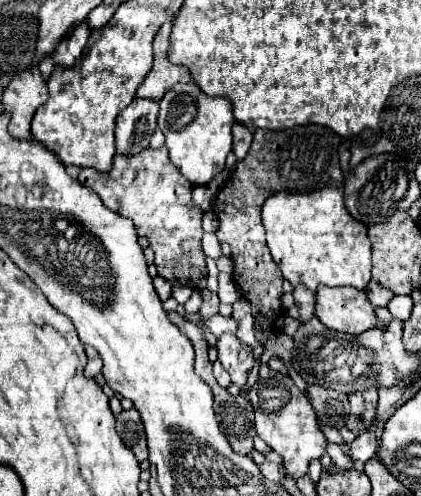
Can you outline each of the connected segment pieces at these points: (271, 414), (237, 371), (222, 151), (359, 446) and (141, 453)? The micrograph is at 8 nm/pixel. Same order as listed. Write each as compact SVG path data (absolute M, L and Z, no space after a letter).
M268 364L260 366L260 378L250 388L248 398L254 406L256 414L256 434L276 452L282 456L282 466L288 476L294 480L302 478L308 472L312 460L320 460L326 454L328 440L320 430L316 412L306 396L296 388L290 376L272 370Z
M222 334L222 338L216 342L218 348L218 360L222 362L224 370L230 374L230 380L244 390L248 372L254 366L252 348L244 346L234 334Z
M194 82L176 84L160 100L158 128L166 136L170 162L190 180L192 186L206 186L224 170L224 160L232 148L232 106L226 98L208 98Z
M372 426L372 430L368 434L362 434L358 436L354 442L346 442L342 448L342 452L346 456L350 456L352 460L360 460L360 462L368 462L370 458L376 458L376 452L378 452L378 440L376 440L376 434L374 434L376 426Z
M134 408L122 410L116 416L116 430L118 430L122 442L136 454L136 458L140 462L144 462L148 458L148 446L146 446L146 434L142 428L140 414Z

